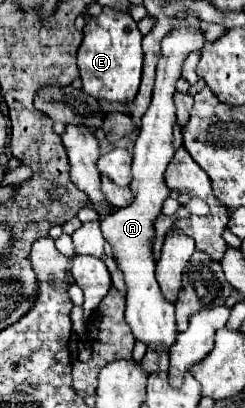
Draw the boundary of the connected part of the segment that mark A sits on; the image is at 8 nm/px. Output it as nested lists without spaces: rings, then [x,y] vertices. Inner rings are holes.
[[[175,26],[171,34],[167,34],[161,42],[161,60],[157,64],[157,80],[153,90],[153,100],[147,112],[141,118],[139,136],[133,146],[133,180],[131,188],[135,192],[135,200],[119,208],[115,214],[101,216],[101,230],[105,240],[115,250],[115,260],[119,268],[125,274],[127,282],[127,310],[125,310],[125,322],[129,324],[133,336],[143,342],[149,348],[165,348],[169,350],[177,338],[177,326],[175,326],[175,306],[165,302],[159,284],[155,280],[155,260],[151,252],[151,240],[153,240],[153,222],[157,214],[161,212],[163,200],[169,196],[169,188],[165,186],[165,168],[171,162],[175,150],[173,150],[173,124],[175,124],[175,106],[173,106],[173,92],[175,82],[181,76],[183,60],[189,52],[203,48],[205,38],[195,28],[189,26]]]

